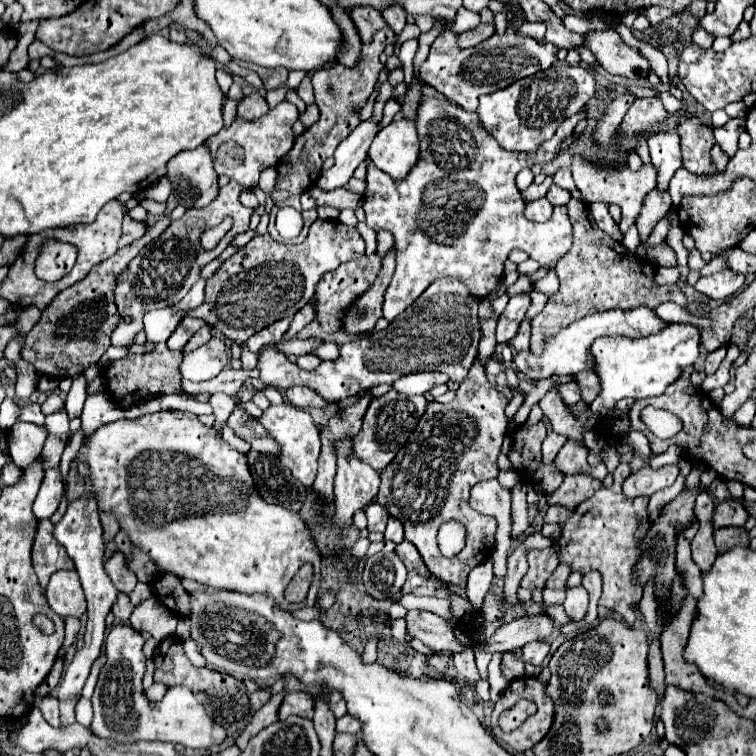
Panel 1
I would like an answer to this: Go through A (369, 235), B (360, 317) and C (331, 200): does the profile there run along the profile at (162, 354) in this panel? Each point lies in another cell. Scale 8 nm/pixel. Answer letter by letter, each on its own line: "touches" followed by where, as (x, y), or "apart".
A: apart
B: apart
C: apart

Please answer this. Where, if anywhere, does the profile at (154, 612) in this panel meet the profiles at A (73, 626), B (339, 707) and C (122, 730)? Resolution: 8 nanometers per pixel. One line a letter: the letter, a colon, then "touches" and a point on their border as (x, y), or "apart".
A: apart
B: apart
C: touches (134, 627)

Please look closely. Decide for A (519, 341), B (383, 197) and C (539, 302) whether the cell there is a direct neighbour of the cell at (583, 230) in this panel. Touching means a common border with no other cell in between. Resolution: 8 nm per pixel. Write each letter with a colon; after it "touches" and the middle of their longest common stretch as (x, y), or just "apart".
A: touches (530, 335)
B: touches (565, 254)
C: touches (542, 309)

